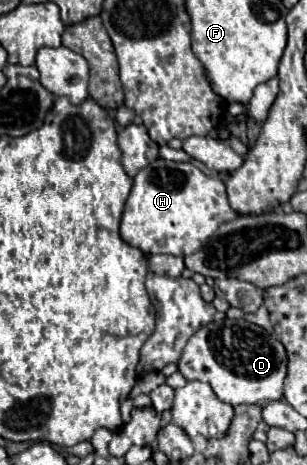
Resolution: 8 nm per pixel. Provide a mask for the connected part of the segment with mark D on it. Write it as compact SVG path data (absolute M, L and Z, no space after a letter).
M224 319L200 327L186 343L178 361L178 371L186 379L210 383L220 401L230 405L268 403L282 399L282 383L286 377L284 345L258 325L244 319Z

